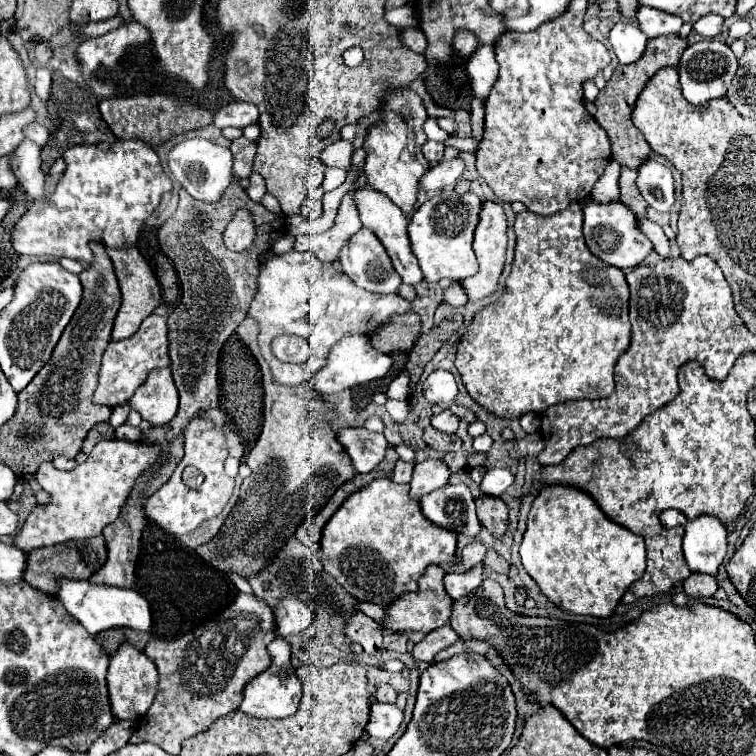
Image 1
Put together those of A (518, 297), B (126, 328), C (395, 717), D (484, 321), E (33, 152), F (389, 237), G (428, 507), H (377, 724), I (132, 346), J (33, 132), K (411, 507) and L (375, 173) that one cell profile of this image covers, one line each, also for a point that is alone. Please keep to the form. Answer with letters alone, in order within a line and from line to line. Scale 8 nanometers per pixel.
A D
B
C H
E
F
G
I
J
K
L

